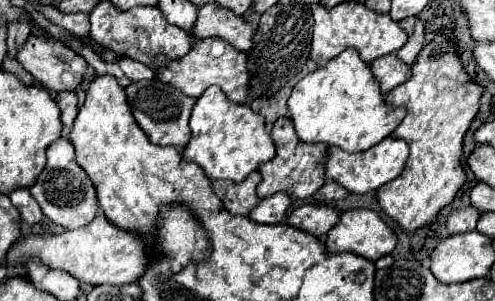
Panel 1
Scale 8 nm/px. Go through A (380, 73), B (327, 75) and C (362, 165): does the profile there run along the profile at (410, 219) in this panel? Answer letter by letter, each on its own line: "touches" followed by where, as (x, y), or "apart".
A: touches (402, 83)
B: touches (395, 107)
C: touches (405, 162)

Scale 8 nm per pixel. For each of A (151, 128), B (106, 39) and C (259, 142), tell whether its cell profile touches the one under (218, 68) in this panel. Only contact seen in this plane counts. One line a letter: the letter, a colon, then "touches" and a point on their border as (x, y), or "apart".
A: touches (176, 88)
B: touches (175, 59)
C: touches (224, 94)

